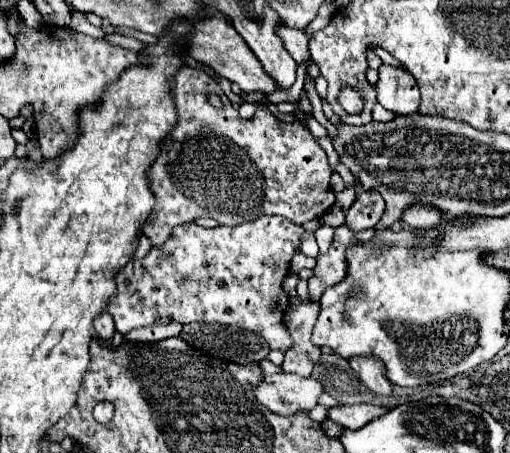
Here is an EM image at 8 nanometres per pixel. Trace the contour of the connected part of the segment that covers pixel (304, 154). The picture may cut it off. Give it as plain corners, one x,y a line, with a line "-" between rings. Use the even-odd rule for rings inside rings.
181,67
175,73
175,79
171,79
171,97
177,105
177,123
167,139
163,139
161,153
147,171
149,187
155,195
155,207
143,225
143,235
151,239
153,247
163,245
173,227
191,223
197,217
211,217
219,221
219,225
239,225
261,215
281,215
301,225
323,217
323,213
335,203
335,195
329,185
331,167
327,155
301,121
283,123
265,107
257,107
253,119
245,121
233,109
219,83
203,69
193,67
-
207,93
217,93
223,101
223,109
211,107
207,103

